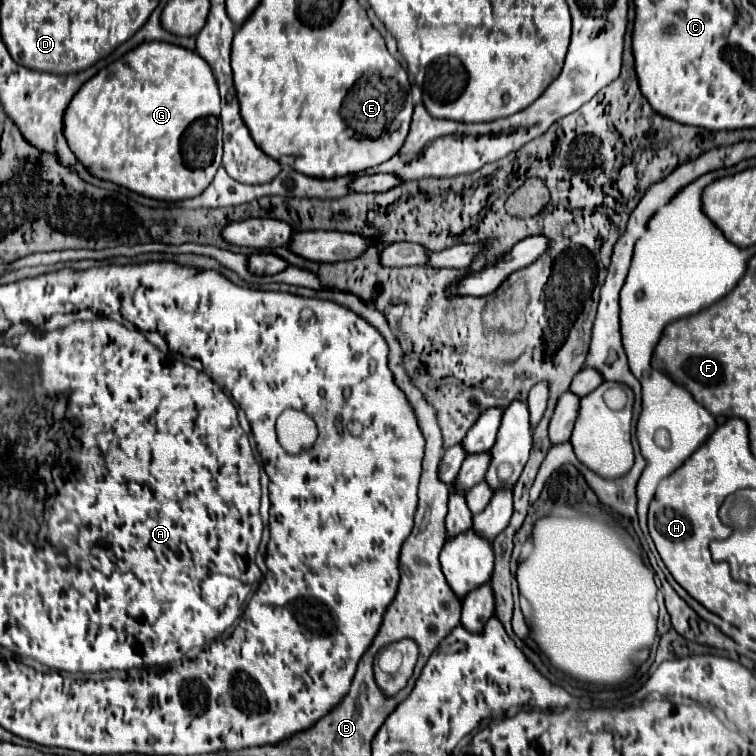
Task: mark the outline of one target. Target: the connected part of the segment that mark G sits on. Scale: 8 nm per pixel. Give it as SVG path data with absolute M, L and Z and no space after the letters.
M145 42L81 86L81 92L73 96L65 110L65 138L75 156L97 178L105 178L147 198L179 202L201 194L221 164L223 132L219 112L221 100L215 76L197 52L167 42Z

